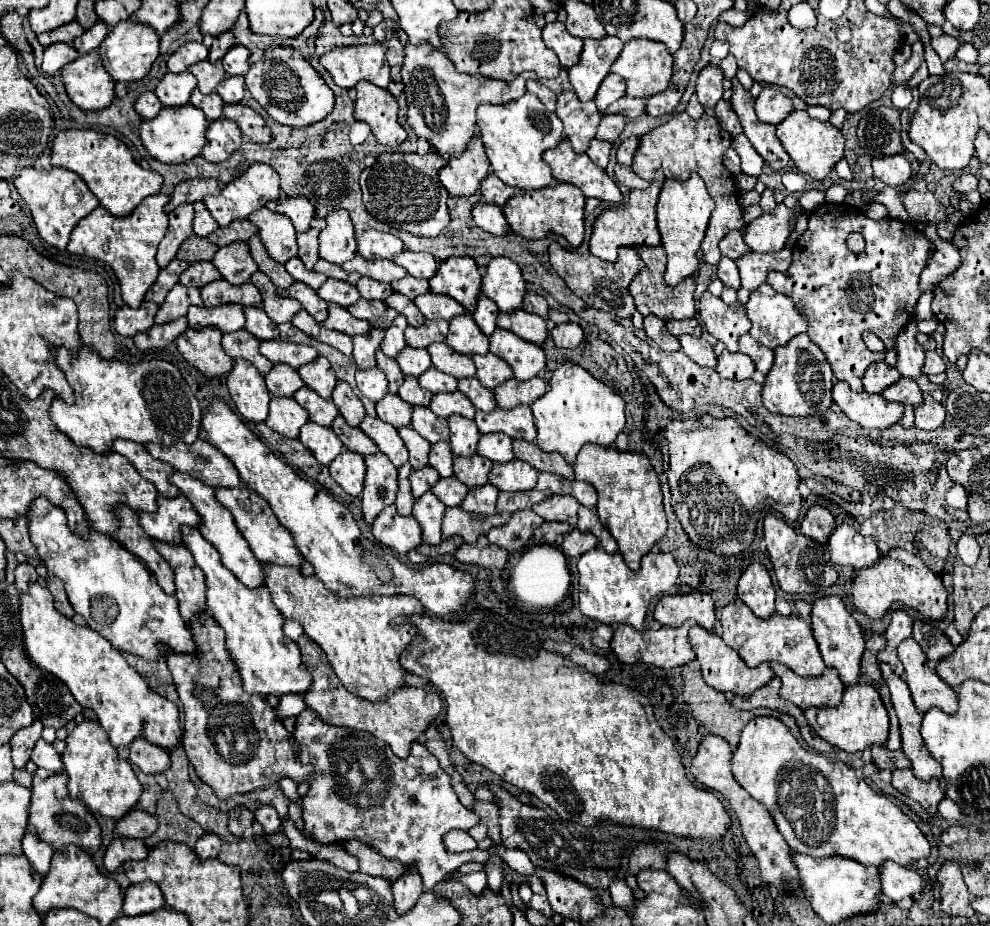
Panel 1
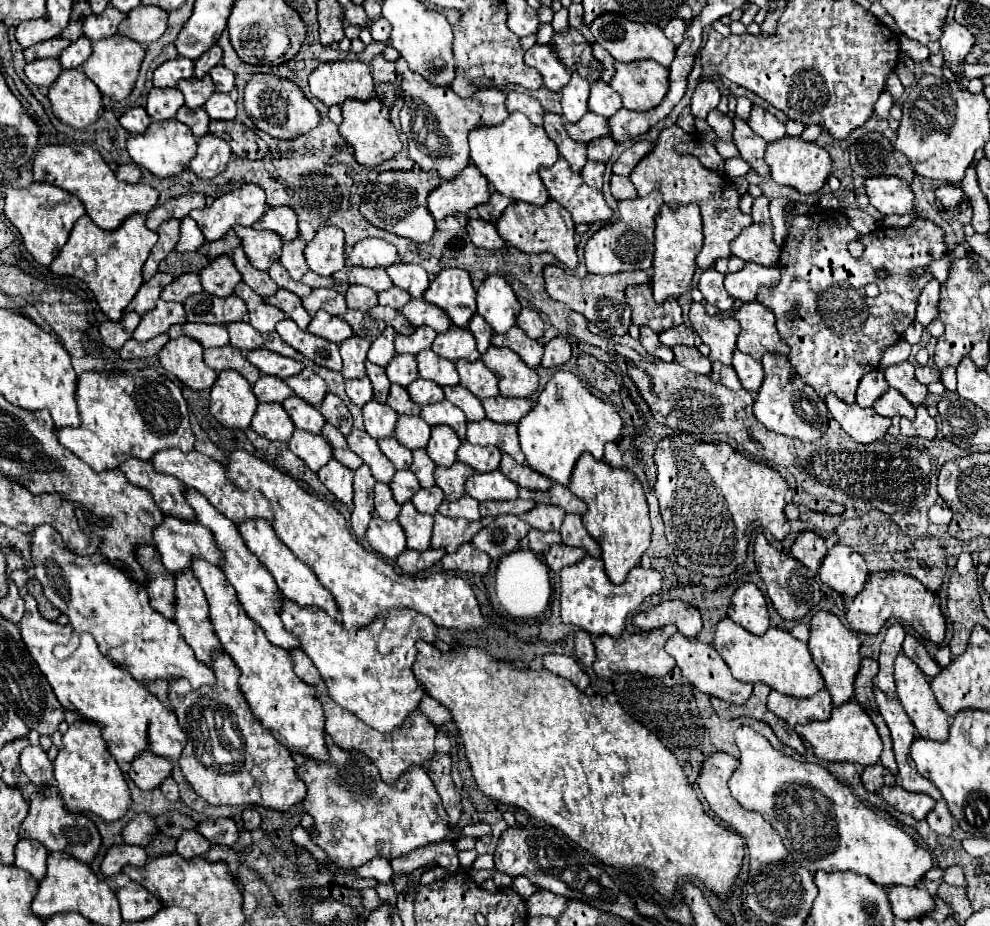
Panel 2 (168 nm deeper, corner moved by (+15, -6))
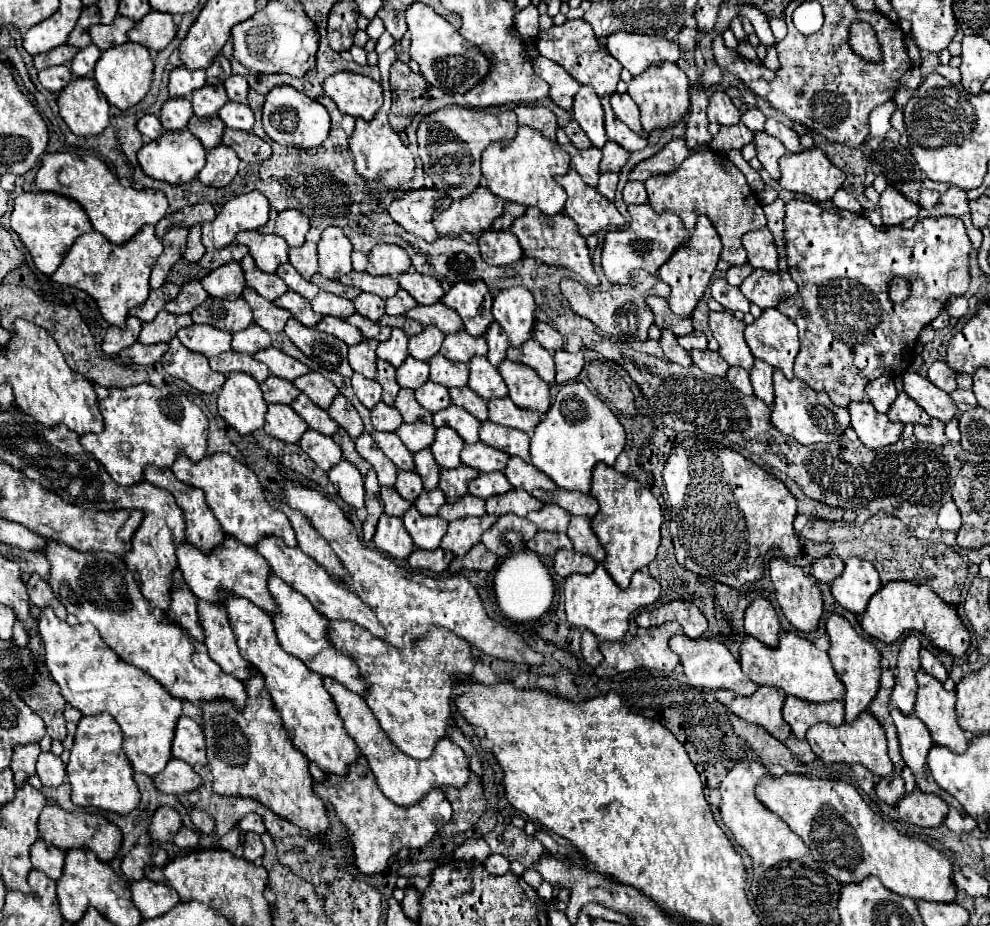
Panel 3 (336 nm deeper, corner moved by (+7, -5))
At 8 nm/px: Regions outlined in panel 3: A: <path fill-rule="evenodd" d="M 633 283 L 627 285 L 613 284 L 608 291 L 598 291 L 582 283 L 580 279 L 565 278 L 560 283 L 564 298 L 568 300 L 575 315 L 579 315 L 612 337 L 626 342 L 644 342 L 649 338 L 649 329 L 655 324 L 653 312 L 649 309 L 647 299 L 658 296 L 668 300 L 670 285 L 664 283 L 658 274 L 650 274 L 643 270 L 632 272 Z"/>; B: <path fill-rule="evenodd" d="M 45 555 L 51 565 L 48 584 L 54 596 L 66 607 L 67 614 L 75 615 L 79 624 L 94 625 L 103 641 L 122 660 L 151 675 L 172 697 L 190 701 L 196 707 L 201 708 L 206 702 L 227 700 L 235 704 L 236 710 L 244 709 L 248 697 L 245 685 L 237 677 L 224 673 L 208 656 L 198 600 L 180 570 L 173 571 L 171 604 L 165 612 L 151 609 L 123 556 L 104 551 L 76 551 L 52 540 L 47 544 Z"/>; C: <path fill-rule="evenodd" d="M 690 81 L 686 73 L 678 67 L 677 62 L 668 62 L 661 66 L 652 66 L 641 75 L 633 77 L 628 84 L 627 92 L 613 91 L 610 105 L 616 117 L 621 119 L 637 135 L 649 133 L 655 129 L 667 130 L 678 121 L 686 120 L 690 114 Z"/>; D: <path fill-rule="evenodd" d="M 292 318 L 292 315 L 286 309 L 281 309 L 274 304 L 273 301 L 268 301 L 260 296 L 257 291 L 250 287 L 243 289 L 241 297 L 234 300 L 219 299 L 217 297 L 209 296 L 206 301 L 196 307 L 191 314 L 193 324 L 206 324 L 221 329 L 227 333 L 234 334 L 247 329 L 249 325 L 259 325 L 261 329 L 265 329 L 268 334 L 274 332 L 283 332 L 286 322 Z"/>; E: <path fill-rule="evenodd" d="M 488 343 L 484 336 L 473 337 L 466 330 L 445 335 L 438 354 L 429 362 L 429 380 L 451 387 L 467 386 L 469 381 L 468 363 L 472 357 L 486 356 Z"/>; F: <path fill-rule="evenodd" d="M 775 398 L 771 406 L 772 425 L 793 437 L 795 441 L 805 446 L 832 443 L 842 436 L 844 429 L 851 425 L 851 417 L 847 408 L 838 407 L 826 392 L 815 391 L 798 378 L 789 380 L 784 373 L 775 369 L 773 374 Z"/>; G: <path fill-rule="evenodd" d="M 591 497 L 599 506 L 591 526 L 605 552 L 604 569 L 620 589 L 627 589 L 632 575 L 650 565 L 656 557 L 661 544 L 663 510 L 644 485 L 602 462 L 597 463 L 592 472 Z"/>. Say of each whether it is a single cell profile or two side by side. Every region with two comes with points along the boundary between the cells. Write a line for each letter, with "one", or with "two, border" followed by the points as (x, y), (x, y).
A: one
B: two, border (165, 612), (173, 622), (178, 624), (192, 637), (204, 642)
C: two, border (627, 91), (627, 94), (639, 110), (639, 121), (645, 131)
D: two, border (242, 296), (242, 299), (251, 311), (253, 323)
E: two, border (439, 351), (451, 360), (467, 363)
F: one
G: one

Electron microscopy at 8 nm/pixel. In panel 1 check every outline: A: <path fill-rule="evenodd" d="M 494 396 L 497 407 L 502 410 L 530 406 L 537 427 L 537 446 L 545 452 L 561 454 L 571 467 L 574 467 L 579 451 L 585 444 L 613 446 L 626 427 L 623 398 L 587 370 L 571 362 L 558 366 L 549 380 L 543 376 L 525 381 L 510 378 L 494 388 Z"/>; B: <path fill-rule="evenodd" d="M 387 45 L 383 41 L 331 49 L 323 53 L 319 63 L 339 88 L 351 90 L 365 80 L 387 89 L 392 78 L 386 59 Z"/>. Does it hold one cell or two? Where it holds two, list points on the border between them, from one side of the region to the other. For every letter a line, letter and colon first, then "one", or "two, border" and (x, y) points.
A: two, border (547, 380), (546, 390), (529, 405)
B: one

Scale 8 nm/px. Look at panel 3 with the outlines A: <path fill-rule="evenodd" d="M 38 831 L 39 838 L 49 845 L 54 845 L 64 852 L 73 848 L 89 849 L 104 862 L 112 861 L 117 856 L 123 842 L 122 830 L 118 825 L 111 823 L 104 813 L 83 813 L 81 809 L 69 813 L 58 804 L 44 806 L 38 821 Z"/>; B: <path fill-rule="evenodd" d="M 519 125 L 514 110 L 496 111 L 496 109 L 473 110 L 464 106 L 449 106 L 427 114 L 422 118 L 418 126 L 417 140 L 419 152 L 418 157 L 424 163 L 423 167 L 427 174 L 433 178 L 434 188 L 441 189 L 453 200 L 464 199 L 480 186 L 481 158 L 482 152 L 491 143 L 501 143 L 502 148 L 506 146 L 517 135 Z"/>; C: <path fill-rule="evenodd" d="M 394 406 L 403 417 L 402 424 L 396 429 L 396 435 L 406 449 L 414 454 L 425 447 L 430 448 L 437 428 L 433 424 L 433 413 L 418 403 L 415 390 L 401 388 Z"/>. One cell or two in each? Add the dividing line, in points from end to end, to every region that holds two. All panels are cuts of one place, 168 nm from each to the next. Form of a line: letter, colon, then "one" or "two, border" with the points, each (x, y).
A: one
B: one
C: two, border (403, 422), (423, 421), (432, 424)

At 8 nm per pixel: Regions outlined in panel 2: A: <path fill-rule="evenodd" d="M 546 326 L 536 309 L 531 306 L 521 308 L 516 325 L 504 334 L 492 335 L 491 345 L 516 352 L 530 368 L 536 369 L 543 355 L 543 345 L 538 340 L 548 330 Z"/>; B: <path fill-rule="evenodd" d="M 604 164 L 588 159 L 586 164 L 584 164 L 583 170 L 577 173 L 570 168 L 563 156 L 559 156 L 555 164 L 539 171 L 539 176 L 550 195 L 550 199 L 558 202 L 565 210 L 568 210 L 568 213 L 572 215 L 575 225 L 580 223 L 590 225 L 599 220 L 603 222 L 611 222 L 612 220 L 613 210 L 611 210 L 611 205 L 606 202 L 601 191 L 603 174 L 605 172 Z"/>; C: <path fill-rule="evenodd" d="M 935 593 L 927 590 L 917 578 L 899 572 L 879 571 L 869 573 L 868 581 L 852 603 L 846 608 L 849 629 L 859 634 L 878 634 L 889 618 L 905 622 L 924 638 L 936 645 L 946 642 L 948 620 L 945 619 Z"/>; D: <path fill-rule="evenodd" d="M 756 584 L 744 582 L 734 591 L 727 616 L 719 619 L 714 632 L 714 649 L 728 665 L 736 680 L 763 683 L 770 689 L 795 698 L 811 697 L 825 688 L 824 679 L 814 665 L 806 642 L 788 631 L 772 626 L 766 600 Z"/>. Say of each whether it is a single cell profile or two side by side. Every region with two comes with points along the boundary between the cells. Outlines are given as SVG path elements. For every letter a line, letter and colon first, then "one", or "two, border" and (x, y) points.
A: two, border (514, 325), (517, 325), (537, 341)
B: two, border (579, 172), (579, 175), (586, 183), (600, 190)
C: one
D: two, border (727, 615), (745, 629), (758, 635), (771, 626)

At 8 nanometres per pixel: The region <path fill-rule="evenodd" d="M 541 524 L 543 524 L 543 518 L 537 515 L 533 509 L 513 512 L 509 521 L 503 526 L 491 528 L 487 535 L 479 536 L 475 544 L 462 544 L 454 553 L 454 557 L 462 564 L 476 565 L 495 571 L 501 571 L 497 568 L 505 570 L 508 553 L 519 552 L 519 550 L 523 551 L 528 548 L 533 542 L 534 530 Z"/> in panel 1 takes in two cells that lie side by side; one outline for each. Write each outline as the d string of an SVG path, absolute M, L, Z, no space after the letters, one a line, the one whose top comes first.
M533 509L513 512L503 526L491 528L487 539L492 544L504 548L507 553L525 550L533 542L534 530L543 524L543 518Z
M486 535L479 536L475 544L462 544L454 553L454 557L459 563L476 565L495 571L501 571L497 568L505 570L508 562L507 550L492 544Z

